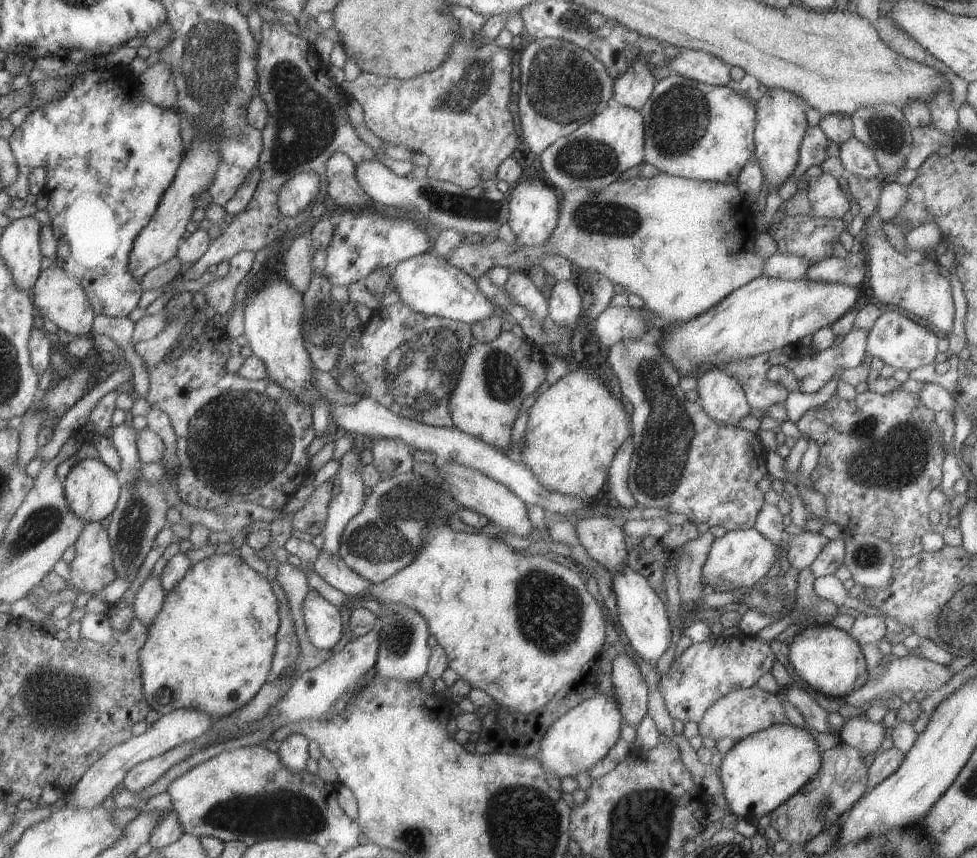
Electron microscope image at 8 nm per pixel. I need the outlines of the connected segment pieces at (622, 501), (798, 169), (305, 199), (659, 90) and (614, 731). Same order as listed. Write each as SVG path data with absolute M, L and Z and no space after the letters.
M629 438L625 439L615 451L607 471L608 492L613 497L617 506L625 509L634 510L637 508L631 493L626 485L626 476L628 474L630 456L633 454L633 446Z
M815 125L807 127L800 142L798 157L793 172L789 174L789 180L797 180L803 176L805 170L813 165L820 165L828 156L825 154L828 138L823 131Z
M314 172L296 174L278 192L276 205L281 215L294 217L317 194L318 176Z
M675 73L656 80L649 98L639 110L646 132L643 162L655 166L660 173L666 175L700 181L735 183L741 167L754 152L754 104L753 100L750 103L726 85L708 85Z
M593 695L582 700L561 715L541 738L536 759L544 770L553 772L560 780L585 773L594 767L619 740L622 716L615 696Z

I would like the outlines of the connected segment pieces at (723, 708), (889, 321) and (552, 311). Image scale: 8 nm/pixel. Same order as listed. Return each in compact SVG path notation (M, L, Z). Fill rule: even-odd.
M751 685L746 689L737 689L728 692L724 697L714 702L700 718L698 722L698 734L707 736L714 741L723 737L732 738L734 741L749 737L754 732L769 728L771 725L782 725L789 723L785 709L779 700L778 693L770 694L765 690Z
M893 310L881 313L872 328L868 330L866 352L872 357L882 360L884 364L892 366L893 370L904 369L909 373L910 370L925 366L925 364L933 365L935 354L940 352L938 340L939 335L935 335L927 327L923 327Z
M556 281L550 288L548 315L570 334L574 332L571 328L581 316L581 296L573 282Z

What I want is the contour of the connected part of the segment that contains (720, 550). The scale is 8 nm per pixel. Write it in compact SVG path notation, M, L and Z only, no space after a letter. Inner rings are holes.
M754 527L727 531L722 537L714 538L701 567L703 590L724 593L734 589L750 588L767 574L775 560L776 549L777 547Z

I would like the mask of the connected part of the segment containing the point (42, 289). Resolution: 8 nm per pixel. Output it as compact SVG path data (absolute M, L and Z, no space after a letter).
M51 265L42 270L31 290L32 303L35 311L43 318L51 320L58 328L62 328L67 334L84 335L92 328L94 312L91 309L88 298L83 288L75 277L71 277L61 267Z

